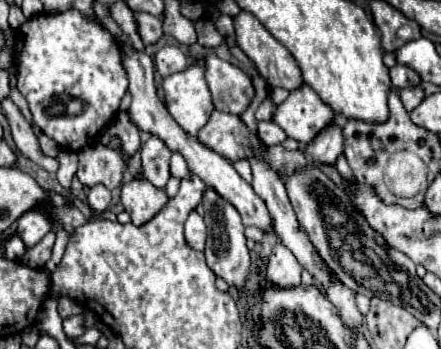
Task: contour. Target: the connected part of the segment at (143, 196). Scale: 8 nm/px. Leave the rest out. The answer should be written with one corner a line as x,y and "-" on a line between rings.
133,178
121,186
121,202
133,224
145,224
145,220
151,220
167,200
165,190
153,186
145,178

